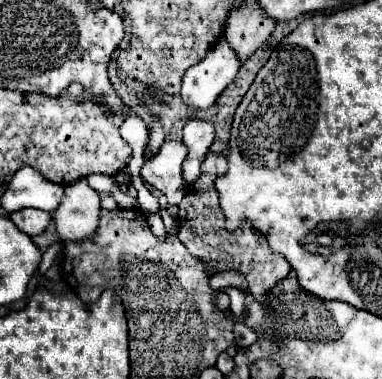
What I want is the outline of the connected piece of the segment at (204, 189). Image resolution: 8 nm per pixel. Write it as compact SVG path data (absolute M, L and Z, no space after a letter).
M209 153L205 157L205 161L201 163L199 179L187 187L187 193L185 193L183 201L179 203L177 237L187 245L191 255L201 257L213 269L239 271L247 279L251 295L263 303L271 295L271 289L277 283L281 283L283 279L287 279L291 267L289 267L287 259L279 253L273 253L269 249L267 241L261 237L261 233L253 231L249 225L241 227L237 233L229 233L225 229L225 217L223 217L221 207L219 207L217 191L215 191L215 183L213 183L225 171L227 171L227 157L223 153L217 153L217 155Z

